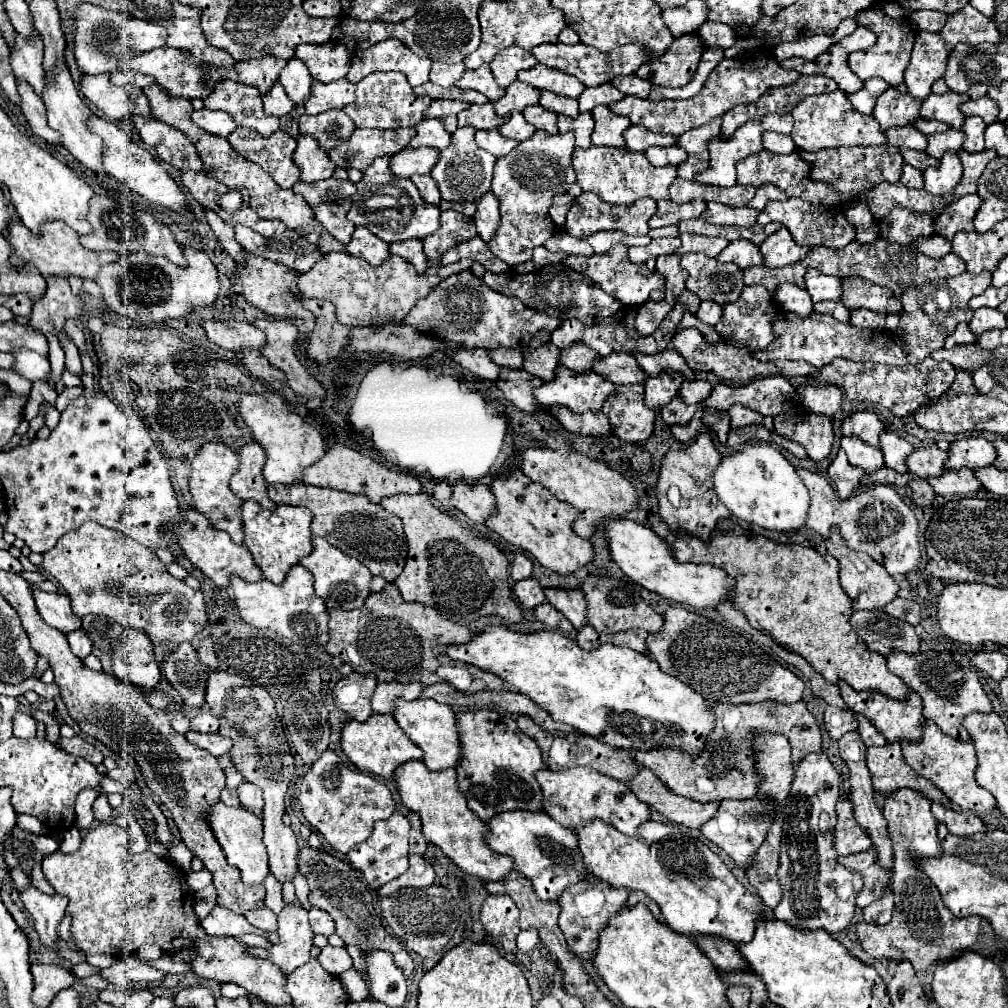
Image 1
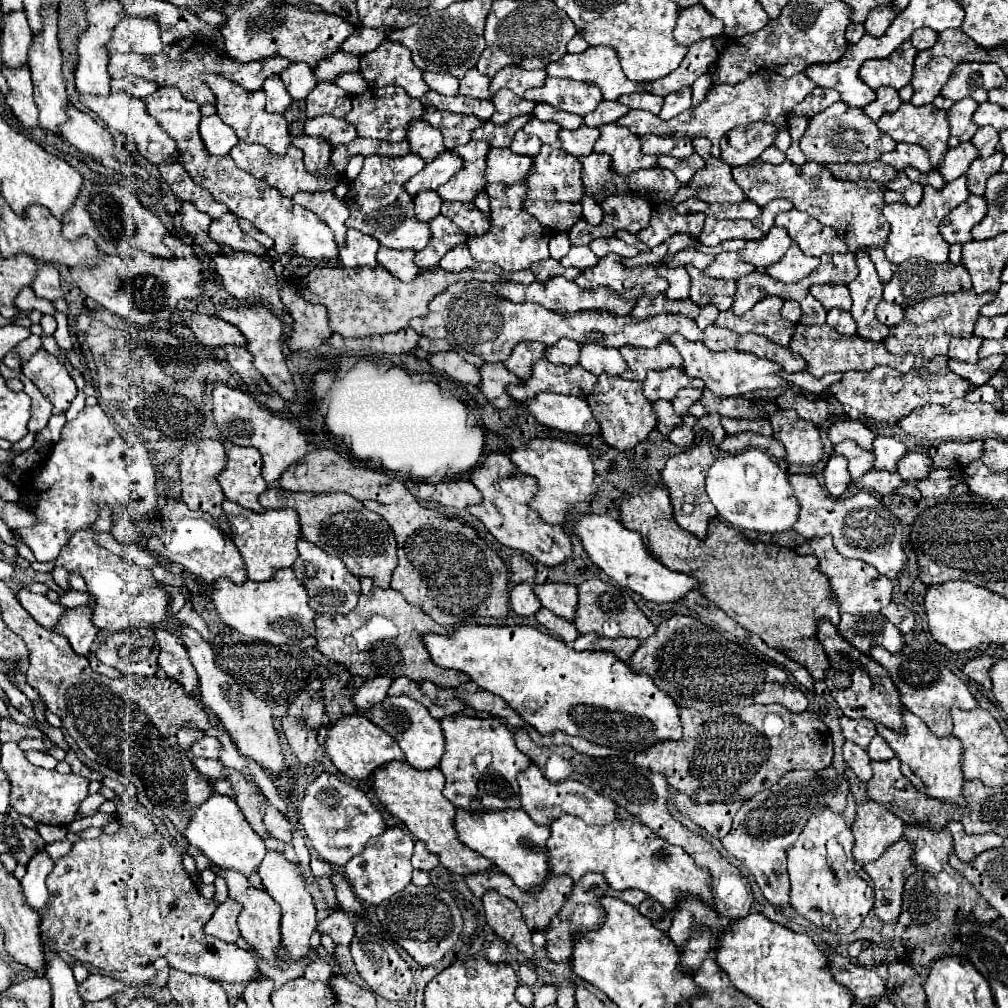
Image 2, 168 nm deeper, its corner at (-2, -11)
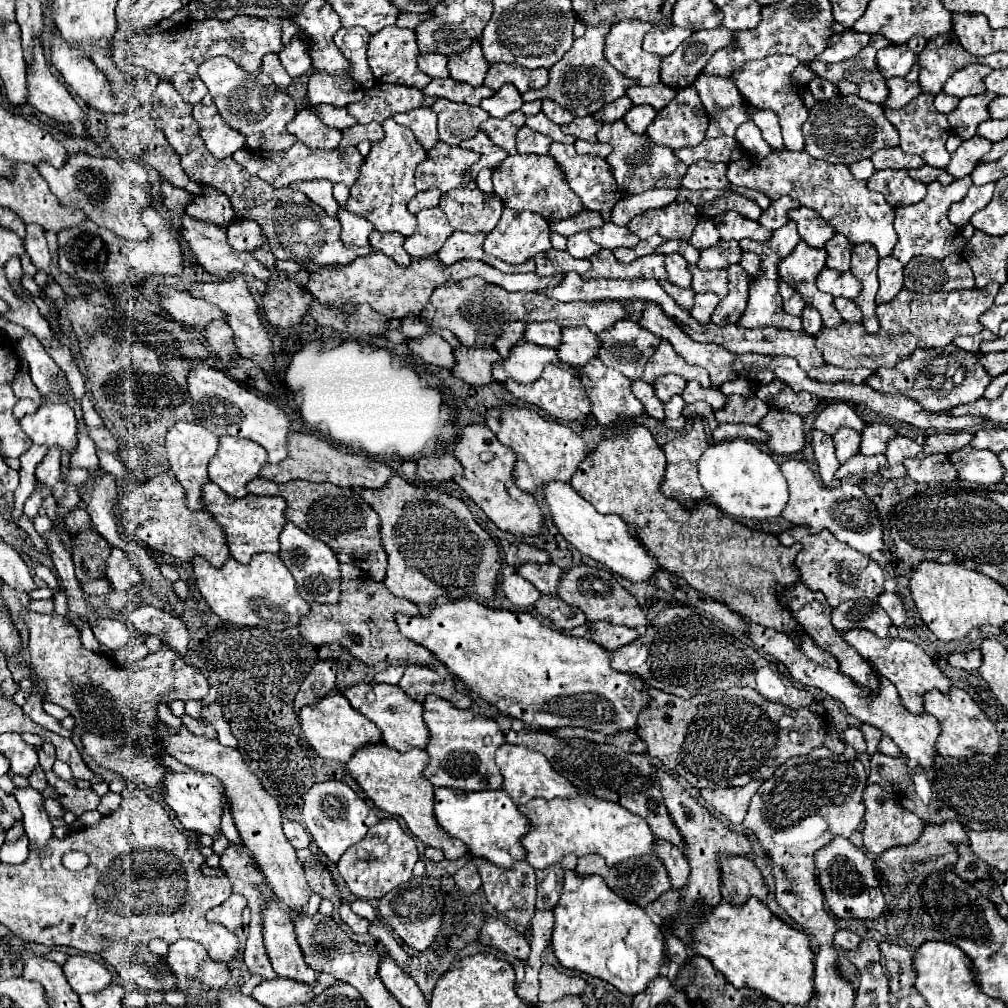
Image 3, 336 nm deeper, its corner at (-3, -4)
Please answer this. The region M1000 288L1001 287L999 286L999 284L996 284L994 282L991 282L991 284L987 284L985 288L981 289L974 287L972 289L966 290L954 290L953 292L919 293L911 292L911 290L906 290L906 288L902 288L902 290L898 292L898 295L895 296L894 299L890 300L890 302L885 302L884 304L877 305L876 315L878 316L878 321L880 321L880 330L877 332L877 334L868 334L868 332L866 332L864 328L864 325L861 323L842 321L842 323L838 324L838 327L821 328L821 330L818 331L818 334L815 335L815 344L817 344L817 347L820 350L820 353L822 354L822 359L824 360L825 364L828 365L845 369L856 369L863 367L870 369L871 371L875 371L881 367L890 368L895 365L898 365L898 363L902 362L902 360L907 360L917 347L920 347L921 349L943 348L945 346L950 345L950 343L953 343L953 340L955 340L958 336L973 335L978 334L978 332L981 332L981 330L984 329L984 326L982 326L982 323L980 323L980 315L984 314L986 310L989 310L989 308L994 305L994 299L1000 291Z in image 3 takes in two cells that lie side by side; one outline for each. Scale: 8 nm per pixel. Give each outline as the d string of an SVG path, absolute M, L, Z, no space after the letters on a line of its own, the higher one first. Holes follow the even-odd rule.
M994 282L981 289L974 287L953 292L919 293L902 288L890 302L877 305L876 315L880 321L880 330L877 333L885 338L909 333L916 336L917 347L921 349L943 348L953 343L958 336L978 334L984 329L980 323L980 315L994 305L1000 288Z
M842 321L838 327L821 328L815 335L815 344L817 344L825 364L845 369L863 367L875 371L881 367L893 367L902 360L907 360L916 350L918 340L916 336L909 333L902 333L892 338L885 338L878 333L868 334L863 324Z

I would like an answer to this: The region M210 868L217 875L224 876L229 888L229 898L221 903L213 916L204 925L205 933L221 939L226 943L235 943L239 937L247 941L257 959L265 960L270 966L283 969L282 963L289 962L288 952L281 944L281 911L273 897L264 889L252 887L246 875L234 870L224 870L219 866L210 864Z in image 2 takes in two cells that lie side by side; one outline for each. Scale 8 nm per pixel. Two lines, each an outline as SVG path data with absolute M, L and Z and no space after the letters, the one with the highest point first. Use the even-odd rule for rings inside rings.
M212 863L210 868L212 868L215 874L222 875L227 880L229 898L236 899L238 903L242 903L242 909L237 919L240 937L247 941L247 945L253 949L252 952L256 955L257 959L265 960L272 967L283 969L282 963L289 962L290 956L282 948L280 931L282 915L275 899L270 897L264 889L252 887L246 875L242 875L238 871L224 870Z
M228 898L217 907L213 916L204 925L205 933L226 943L235 943L240 937L237 919L241 909L242 903Z

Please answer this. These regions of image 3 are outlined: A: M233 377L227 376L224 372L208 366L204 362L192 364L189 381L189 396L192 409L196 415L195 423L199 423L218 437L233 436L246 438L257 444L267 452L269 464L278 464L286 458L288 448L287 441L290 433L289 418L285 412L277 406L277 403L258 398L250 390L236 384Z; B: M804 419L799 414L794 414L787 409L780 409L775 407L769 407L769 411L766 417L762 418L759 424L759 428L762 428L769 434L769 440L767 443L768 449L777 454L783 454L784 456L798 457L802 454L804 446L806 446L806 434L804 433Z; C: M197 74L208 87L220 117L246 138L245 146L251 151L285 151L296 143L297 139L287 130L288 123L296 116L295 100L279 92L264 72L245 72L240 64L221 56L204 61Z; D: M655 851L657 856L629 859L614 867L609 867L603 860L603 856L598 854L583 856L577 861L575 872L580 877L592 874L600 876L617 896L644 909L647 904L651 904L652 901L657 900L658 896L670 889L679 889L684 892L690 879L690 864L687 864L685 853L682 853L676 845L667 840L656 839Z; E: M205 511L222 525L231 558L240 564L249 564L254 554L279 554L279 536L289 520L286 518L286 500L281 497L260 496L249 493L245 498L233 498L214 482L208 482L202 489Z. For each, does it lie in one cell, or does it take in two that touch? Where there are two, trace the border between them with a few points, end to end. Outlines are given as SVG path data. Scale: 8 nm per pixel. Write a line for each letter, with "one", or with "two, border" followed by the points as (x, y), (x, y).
A: one
B: one
C: one
D: two, border (657, 856), (665, 868), (671, 888)
E: one

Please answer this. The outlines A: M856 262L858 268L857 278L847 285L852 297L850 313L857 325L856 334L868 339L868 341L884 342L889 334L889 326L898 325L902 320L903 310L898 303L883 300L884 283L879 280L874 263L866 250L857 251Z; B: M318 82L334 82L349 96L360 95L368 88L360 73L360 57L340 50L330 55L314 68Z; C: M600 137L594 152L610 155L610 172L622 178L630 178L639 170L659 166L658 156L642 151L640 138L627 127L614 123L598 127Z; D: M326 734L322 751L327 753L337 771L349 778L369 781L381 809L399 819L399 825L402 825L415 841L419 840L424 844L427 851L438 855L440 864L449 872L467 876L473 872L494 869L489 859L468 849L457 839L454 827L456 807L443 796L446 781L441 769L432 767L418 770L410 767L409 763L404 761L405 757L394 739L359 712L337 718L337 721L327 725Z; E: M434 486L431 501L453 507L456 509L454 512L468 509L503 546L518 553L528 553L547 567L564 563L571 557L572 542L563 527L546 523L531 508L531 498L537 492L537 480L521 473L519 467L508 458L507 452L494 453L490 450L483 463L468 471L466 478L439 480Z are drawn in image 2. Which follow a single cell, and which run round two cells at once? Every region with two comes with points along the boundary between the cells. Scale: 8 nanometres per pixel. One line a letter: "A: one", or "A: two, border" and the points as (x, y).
A: two, border (882, 300), (875, 306), (874, 313), (878, 320), (888, 326)
B: two, border (359, 72), (344, 72), (339, 74), (334, 81)
C: one
D: two, border (403, 760), (395, 759), (379, 766), (371, 774), (369, 780)
E: two, border (467, 477), (480, 492), (481, 497), (476, 504), (468, 505), (465, 508)

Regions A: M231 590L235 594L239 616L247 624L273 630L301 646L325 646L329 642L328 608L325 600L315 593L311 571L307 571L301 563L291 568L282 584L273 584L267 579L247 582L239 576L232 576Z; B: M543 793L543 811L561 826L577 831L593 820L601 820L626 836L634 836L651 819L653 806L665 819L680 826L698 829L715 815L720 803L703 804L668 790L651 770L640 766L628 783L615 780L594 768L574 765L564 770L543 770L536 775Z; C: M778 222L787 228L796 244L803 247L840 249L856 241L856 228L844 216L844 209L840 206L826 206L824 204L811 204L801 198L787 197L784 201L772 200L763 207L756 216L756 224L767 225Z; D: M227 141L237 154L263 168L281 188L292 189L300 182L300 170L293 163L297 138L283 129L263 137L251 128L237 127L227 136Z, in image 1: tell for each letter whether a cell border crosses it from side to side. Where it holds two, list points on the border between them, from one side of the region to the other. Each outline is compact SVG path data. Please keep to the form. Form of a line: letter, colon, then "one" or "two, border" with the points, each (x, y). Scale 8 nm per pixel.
A: one
B: two, border (628, 783), (627, 787), (630, 791), (638, 799), (649, 805)
C: one
D: one

